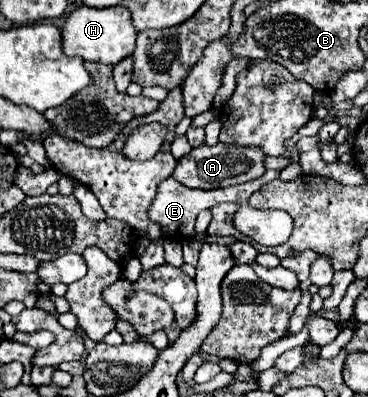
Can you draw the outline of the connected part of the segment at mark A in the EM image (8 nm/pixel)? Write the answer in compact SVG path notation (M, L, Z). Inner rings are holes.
M215 144L215 146L199 146L193 148L187 156L177 160L173 170L173 178L187 188L225 188L233 184L245 184L265 174L265 152L257 146L231 146L231 144Z

